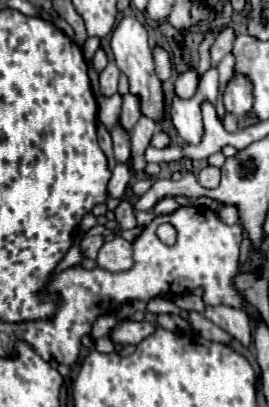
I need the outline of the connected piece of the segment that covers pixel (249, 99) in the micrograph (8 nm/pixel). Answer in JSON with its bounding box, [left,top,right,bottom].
[223,73,253,117]

